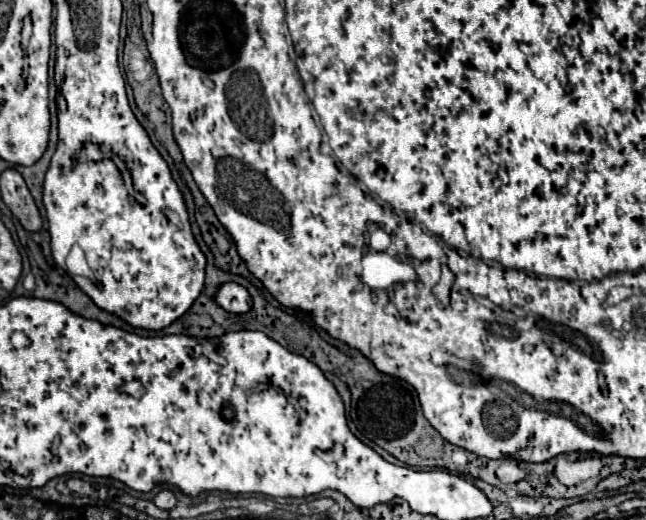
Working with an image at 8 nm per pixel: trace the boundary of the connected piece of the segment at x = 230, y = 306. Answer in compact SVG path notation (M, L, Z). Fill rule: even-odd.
M223 283L215 293L215 303L229 313L247 313L251 309L251 295L239 283Z

